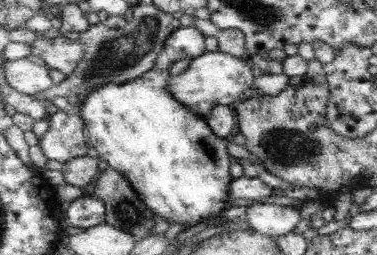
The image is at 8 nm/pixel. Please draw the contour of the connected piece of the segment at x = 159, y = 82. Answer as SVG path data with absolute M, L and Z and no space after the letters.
M193 25L174 29L148 72L133 81L122 84L108 83L93 88L93 91L89 91L89 97L85 97L78 108L82 122L86 125L88 141L96 149L98 157L105 159L111 168L117 169L129 180L129 185L137 192L138 199L141 199L153 215L189 227L195 227L198 222L215 217L217 213L227 209L227 199L231 194L231 159L226 140L217 137L207 124L207 119L183 106L167 88L169 67L184 57L193 58L205 53L205 37L206 35Z

